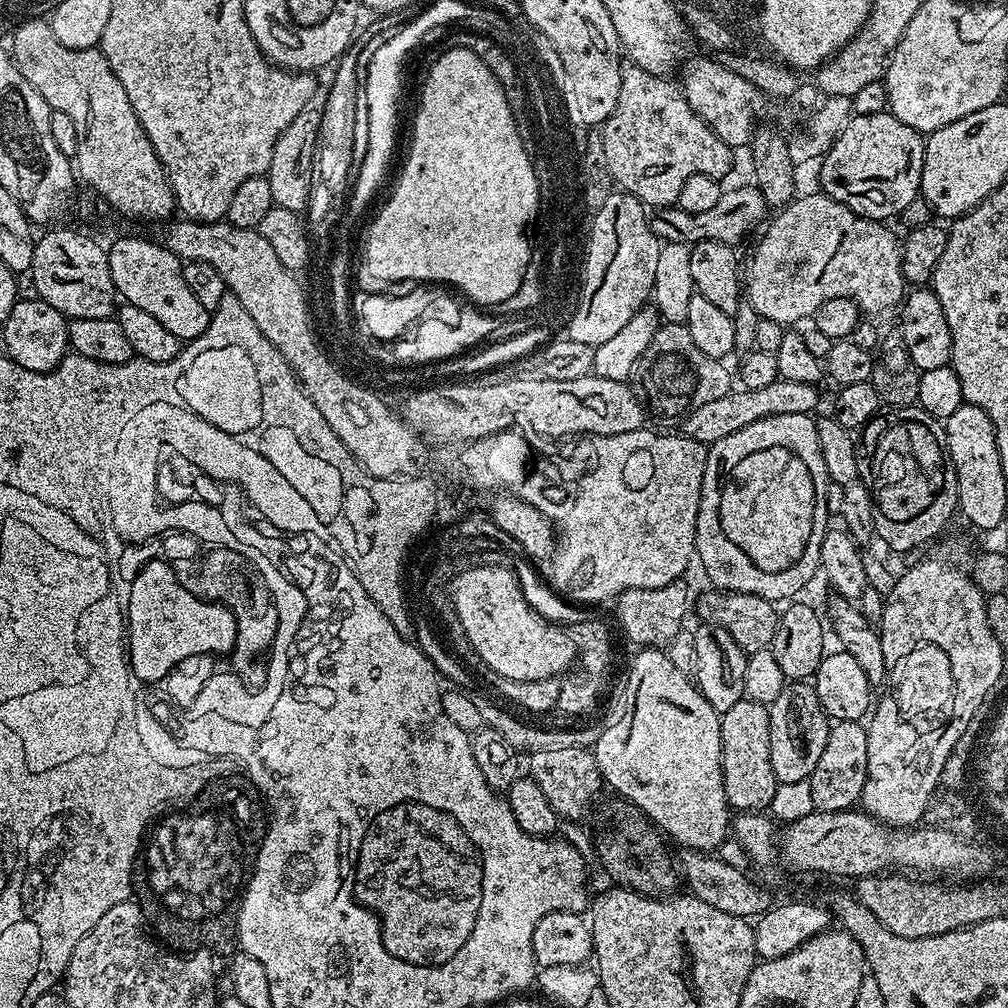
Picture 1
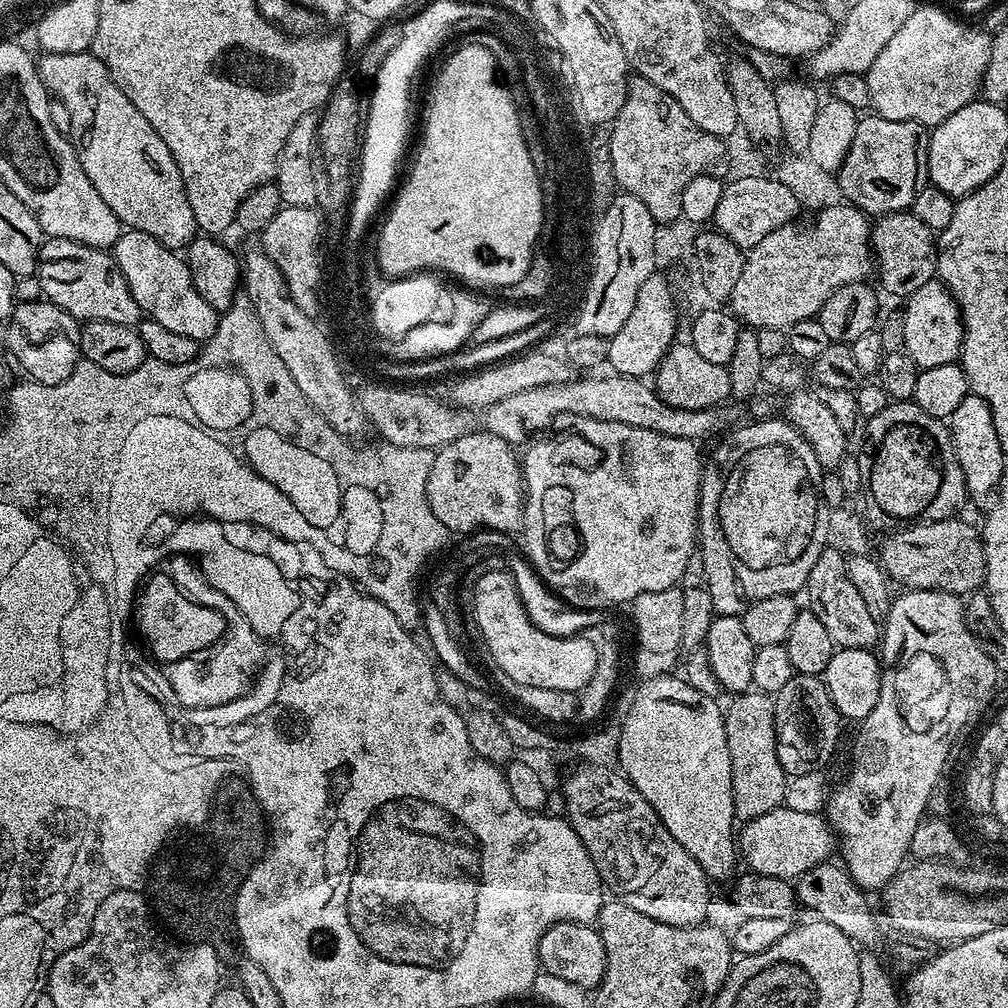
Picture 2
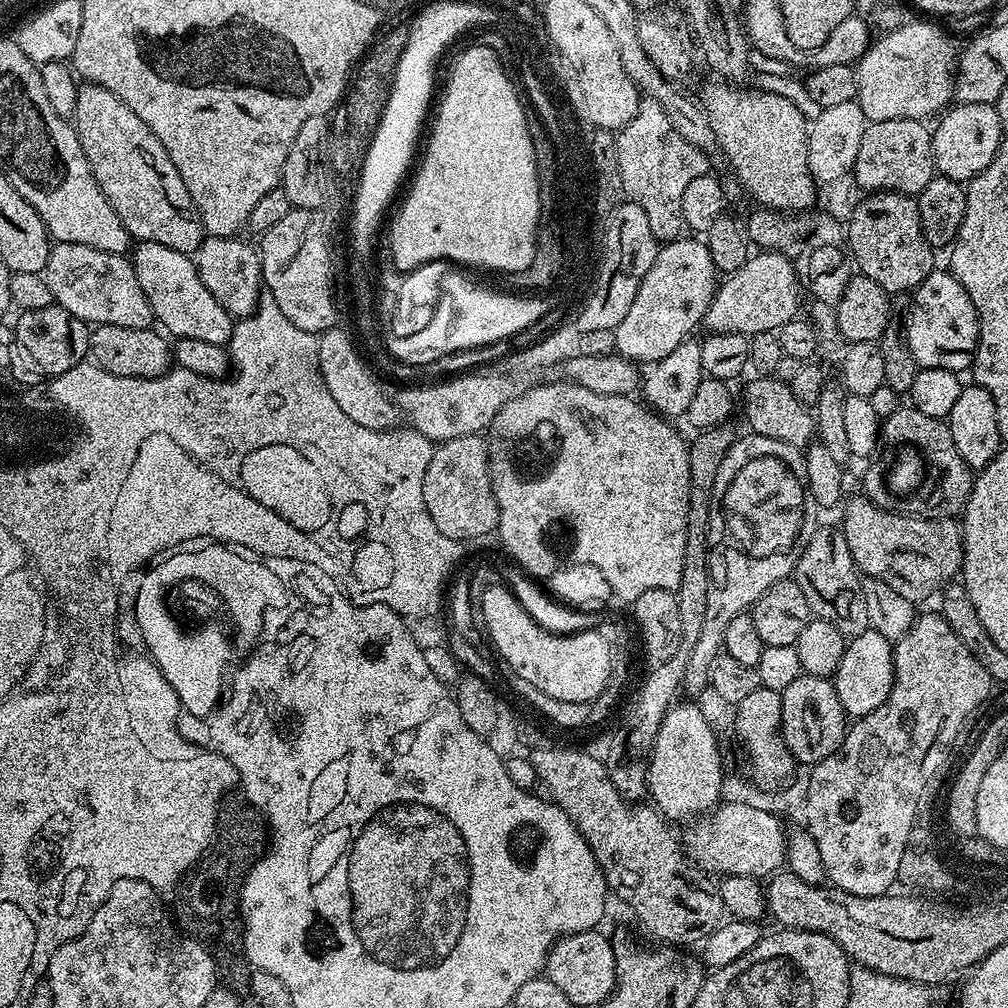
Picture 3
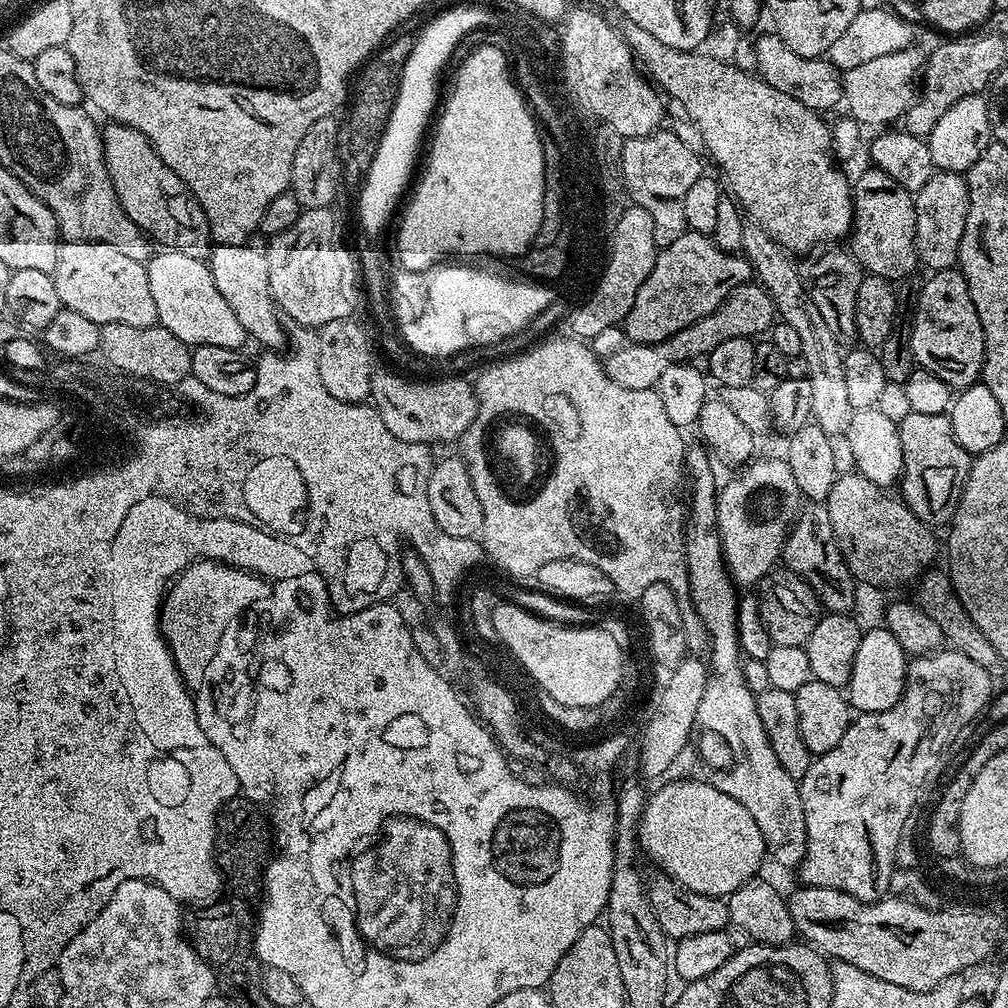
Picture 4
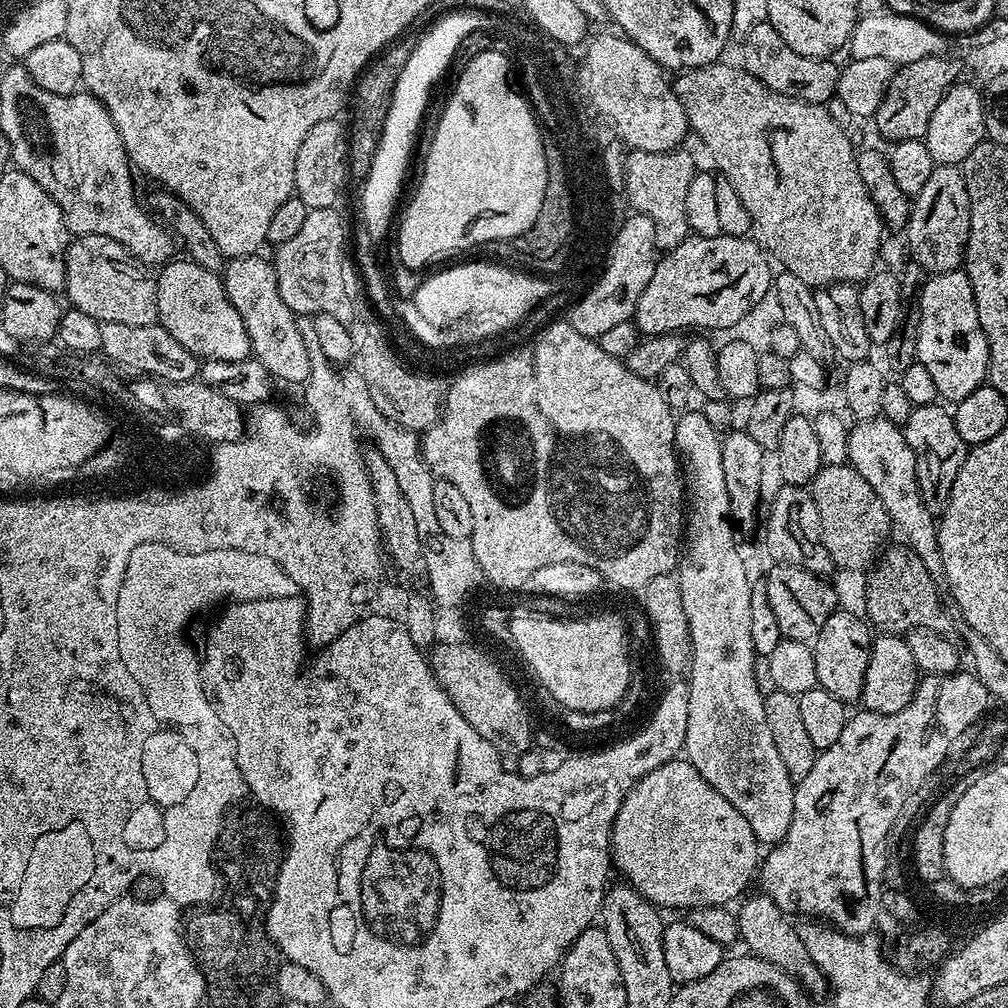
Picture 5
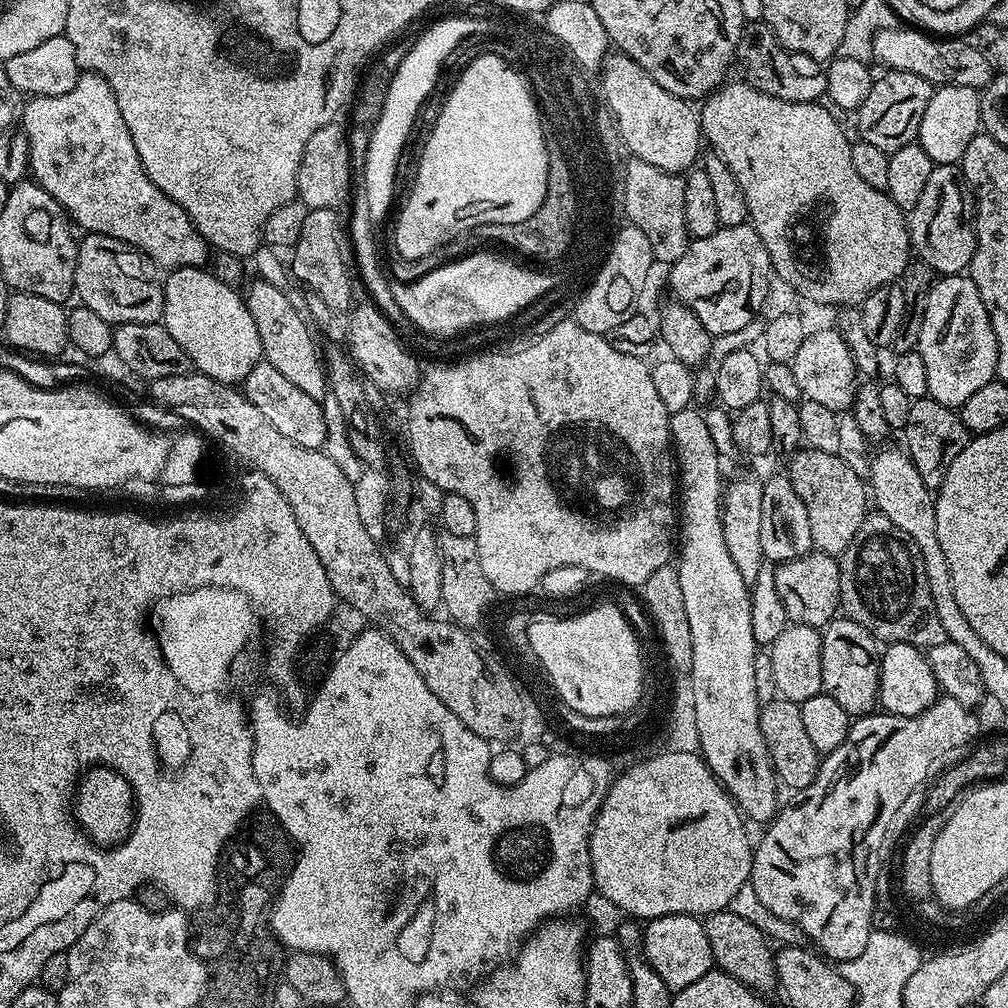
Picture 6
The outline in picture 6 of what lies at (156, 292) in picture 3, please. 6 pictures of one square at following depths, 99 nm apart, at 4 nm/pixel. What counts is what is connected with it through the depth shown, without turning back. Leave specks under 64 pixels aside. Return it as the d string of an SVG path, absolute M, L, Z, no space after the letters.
M207 267L173 268L167 273L164 285L164 329L174 337L174 342L186 350L189 365L195 371L206 374L223 384L243 385L245 378L259 364L262 357L262 342L258 338L258 326L254 326L254 318L250 318L250 310L245 297L240 296L233 285L222 282Z

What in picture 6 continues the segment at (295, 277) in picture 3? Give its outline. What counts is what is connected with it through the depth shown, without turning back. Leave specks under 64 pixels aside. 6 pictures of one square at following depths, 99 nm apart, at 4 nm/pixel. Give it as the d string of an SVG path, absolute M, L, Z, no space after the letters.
M313 208L308 213L306 222L302 226L302 235L298 237L296 247L291 249L292 268L290 267L291 275L294 280L300 284L305 284L304 288L309 292L318 294L324 302L329 306L333 314L340 312L347 313L353 307L354 299L352 300L352 276L354 280L354 272L351 268L348 269L348 260L350 264L350 252L345 246L349 243L350 236L346 231L346 224L340 221L341 213L334 208Z

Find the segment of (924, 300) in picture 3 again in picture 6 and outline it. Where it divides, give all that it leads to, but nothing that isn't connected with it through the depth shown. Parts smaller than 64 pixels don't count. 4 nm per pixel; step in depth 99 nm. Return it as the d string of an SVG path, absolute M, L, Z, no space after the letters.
M941 275L930 290L930 298L926 298L926 314L922 318L922 334L918 351L922 363L926 366L926 386L931 399L942 402L947 408L960 409L976 391L982 390L990 381L997 379L996 363L998 362L998 346L992 323L988 317L986 306L982 302L982 294L978 294L978 286L974 286L971 275Z

